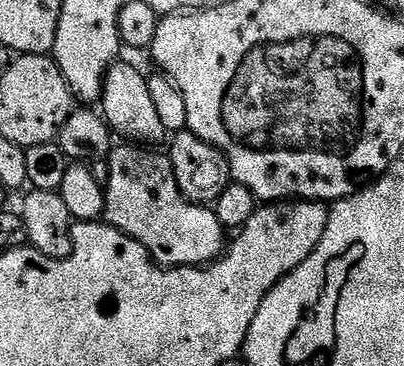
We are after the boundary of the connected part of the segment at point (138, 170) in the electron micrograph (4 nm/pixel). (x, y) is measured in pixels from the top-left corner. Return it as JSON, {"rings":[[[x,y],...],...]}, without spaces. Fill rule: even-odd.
{"rings":[[[122,142],[118,145],[111,151],[106,164],[105,223],[143,244],[156,264],[167,268],[193,268],[213,264],[228,244],[228,229],[222,225],[213,207],[194,204],[178,189],[169,155],[162,153],[161,156],[158,150],[147,150],[134,143]]]}

